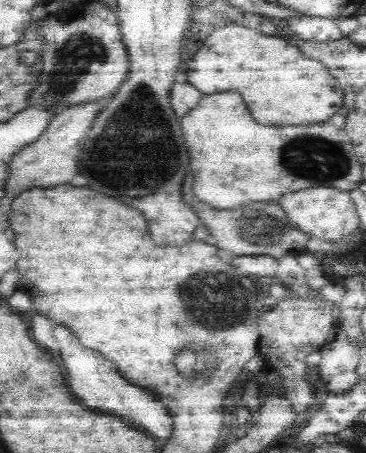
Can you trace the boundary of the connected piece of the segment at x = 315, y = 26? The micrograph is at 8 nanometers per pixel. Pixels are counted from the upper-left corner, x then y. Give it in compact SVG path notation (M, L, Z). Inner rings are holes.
M308 16L305 19L295 19L291 23L291 30L303 41L331 43L344 38L332 19L321 17Z

